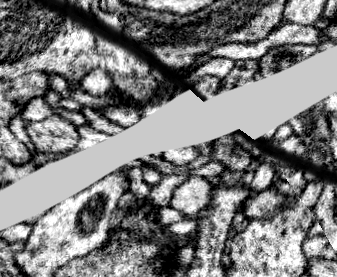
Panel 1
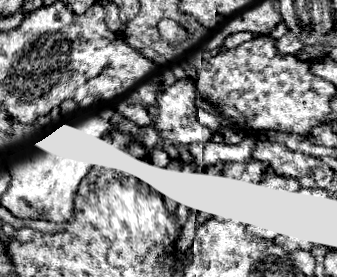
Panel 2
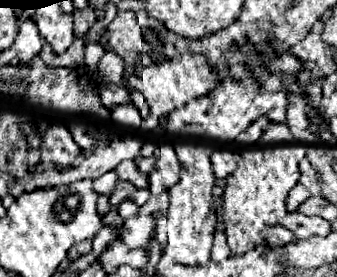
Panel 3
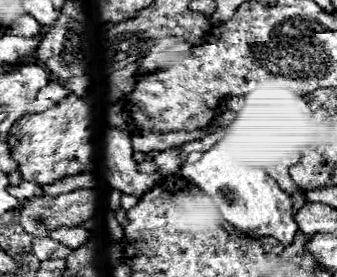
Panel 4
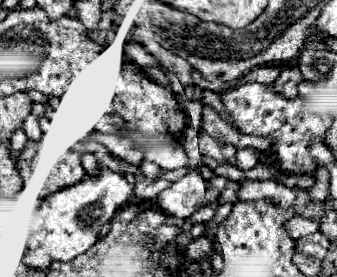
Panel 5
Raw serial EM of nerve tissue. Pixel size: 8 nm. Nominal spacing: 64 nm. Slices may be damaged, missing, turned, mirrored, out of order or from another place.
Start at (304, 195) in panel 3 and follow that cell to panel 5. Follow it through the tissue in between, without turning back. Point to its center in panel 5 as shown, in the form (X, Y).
(319, 191)

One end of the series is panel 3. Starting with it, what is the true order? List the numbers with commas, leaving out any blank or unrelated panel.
3, 1, 5, 4, 2

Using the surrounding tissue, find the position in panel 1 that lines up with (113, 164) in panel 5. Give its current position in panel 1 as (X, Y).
(109, 128)

